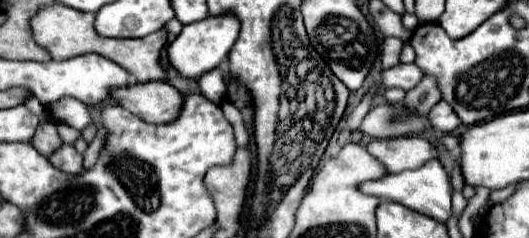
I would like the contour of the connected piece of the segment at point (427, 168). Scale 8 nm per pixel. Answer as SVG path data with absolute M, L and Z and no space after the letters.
M430 160L428 164L424 164L422 168L416 168L416 170L404 170L400 174L386 174L380 180L368 180L368 182L360 184L360 190L364 194L376 196L376 198L400 202L420 214L426 214L426 216L438 220L438 222L446 222L452 214L450 182L448 182L448 176L438 160Z

